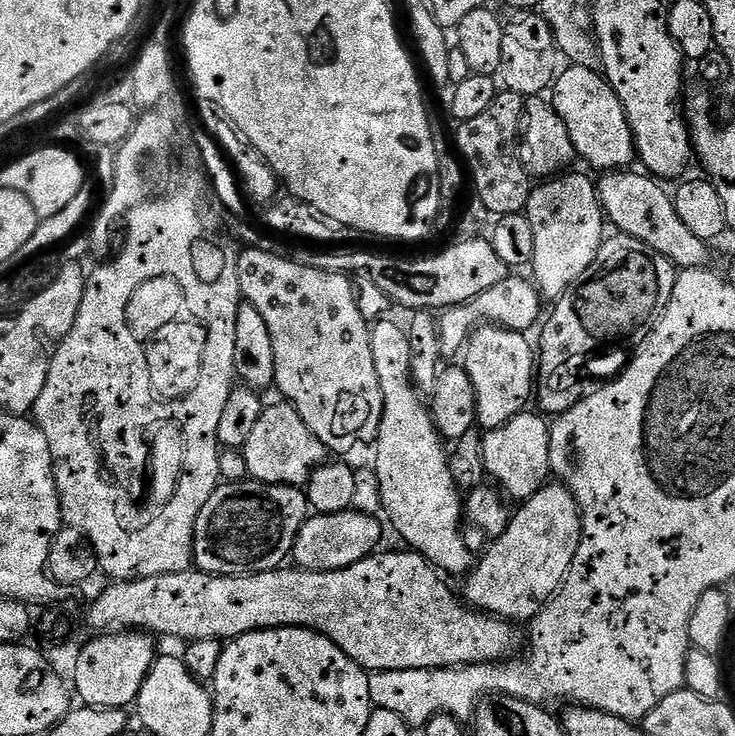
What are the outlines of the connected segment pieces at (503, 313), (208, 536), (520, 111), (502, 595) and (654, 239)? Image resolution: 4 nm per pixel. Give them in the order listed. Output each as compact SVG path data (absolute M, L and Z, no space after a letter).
M516 274L509 275L508 279L498 282L498 286L490 286L490 290L478 294L478 298L469 300L466 304L455 304L439 313L441 353L448 357L457 351L457 355L481 324L500 324L515 332L531 333L531 328L535 329L541 319L540 304L542 305L541 294L531 279L519 280Z
M239 480L233 484L217 484L210 502L202 506L192 539L192 558L195 567L214 576L239 576L245 572L270 572L281 567L291 557L298 530L310 515L308 498L303 487L294 484L263 484L261 480Z
M497 91L494 102L490 102L490 107L482 114L478 114L478 118L462 120L455 125L454 144L466 165L471 187L472 184L476 187L474 196L480 199L483 205L486 206L486 210L496 218L523 213L534 187L533 177L529 175L528 169L525 168L520 157L522 121L525 119L525 99L522 94Z
M559 482L545 484L538 494L513 511L512 521L504 533L489 543L492 545L485 550L484 556L482 552L476 567L467 573L463 581L463 599L471 607L504 620L535 620L564 585L581 538L580 503L576 495Z
M634 170L603 173L597 181L597 190L605 217L623 235L638 238L658 254L666 257L677 269L703 268L709 262L709 241L698 238L678 218L676 201L665 185L645 173Z

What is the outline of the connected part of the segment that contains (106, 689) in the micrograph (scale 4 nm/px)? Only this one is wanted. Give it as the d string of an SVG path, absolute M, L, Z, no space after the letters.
M112 630L100 634L97 640L85 643L78 655L74 692L90 708L123 708L135 705L142 682L156 661L157 641L143 630Z

